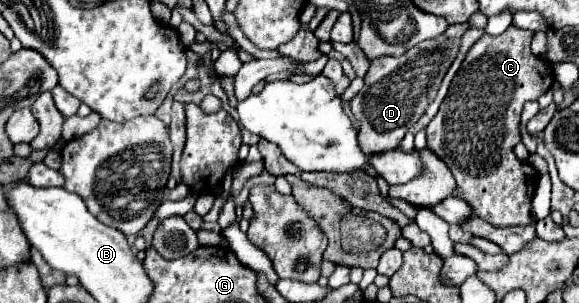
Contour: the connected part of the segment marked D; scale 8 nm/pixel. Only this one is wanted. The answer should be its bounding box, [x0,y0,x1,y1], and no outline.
[350,25,468,155]

